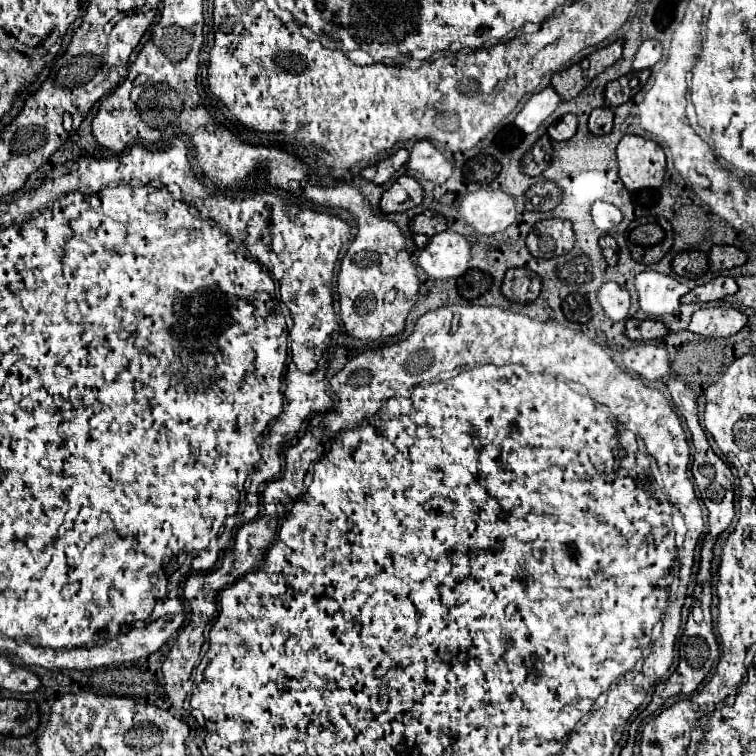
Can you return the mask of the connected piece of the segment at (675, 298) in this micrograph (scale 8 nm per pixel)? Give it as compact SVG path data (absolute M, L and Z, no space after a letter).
M645 270L637 274L635 288L639 294L641 310L651 316L673 314L679 308L679 298L689 292L689 288L677 278L653 270Z

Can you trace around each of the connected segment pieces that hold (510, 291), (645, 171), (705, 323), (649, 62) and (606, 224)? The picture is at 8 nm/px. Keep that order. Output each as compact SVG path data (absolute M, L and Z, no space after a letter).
M523 268L507 270L505 280L501 284L501 294L509 302L517 302L517 304L529 304L539 296L539 290L541 290L541 278L531 270L523 270Z
M623 136L617 146L619 178L627 190L659 188L665 176L665 154L653 140Z
M699 308L693 312L689 330L701 336L711 336L711 338L727 338L731 334L737 334L743 326L747 324L747 316L735 308Z
M645 40L637 54L635 54L635 60L633 60L633 70L645 70L645 68L651 68L659 62L661 58L661 44L659 40Z
M595 202L595 204L591 206L591 216L593 216L595 226L597 226L599 230L605 230L605 232L611 230L611 228L615 228L615 226L623 220L619 208L615 208L615 206L609 204L609 202Z

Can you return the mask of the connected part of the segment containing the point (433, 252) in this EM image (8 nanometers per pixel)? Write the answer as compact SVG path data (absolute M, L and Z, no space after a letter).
M451 230L439 232L431 238L431 244L421 250L417 266L429 278L457 278L469 268L469 248L465 236Z

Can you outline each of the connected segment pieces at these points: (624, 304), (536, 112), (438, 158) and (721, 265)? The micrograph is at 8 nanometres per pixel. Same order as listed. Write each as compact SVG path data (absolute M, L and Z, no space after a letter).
M605 282L599 290L597 290L597 302L601 304L601 308L605 310L605 314L611 320L625 320L627 312L629 312L629 292L615 284L615 282Z
M545 88L543 92L533 94L523 106L523 110L515 116L515 126L525 134L535 132L541 126L541 122L555 112L559 102L561 100L553 88Z
M427 140L417 142L411 150L409 150L409 160L407 160L407 168L417 172L419 176L423 176L429 182L435 184L443 184L449 176L451 176L451 164L447 162L447 158Z
M713 246L709 252L709 270L721 272L745 264L747 254L735 246Z

